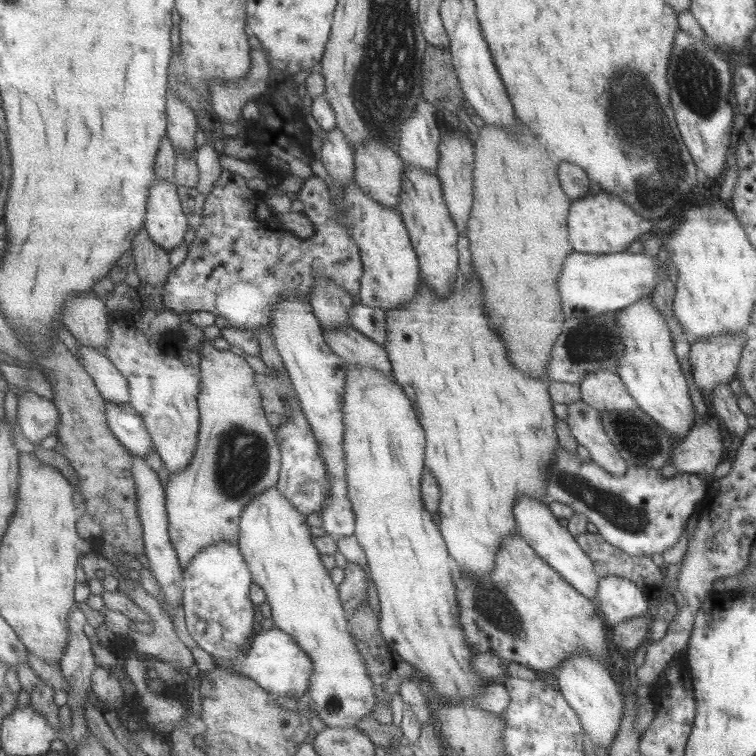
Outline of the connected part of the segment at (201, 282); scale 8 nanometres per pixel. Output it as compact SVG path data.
M225 170L218 181L214 192L206 198L203 224L196 233L196 238L190 246L189 257L181 267L174 268L169 282L164 290L163 302L168 308L181 312L209 310L215 312L223 323L230 324L242 330L258 330L266 328L273 330L275 314L286 295L298 293L312 299L314 287L318 278L330 278L330 281L345 288L350 296L358 297L361 293L361 278L365 266L361 260L357 241L349 234L349 228L341 226L335 216L335 204L328 184L318 175L306 182L306 192L316 194L318 210L332 210L318 214L318 234L312 238L299 238L287 230L285 224L278 218L278 213L268 202L268 193L252 190L248 179L240 173Z

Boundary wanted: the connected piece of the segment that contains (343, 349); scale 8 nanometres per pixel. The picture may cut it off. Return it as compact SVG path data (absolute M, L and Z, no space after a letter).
M352 326L324 328L326 338L337 356L350 366L377 368L382 374L392 374L393 366L385 347Z

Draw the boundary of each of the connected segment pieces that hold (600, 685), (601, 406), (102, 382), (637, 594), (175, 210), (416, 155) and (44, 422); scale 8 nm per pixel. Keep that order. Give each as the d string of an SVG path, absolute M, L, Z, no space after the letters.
M587 652L573 654L555 671L562 697L578 715L582 729L590 737L596 749L609 749L623 720L624 698L610 675L606 664L592 658Z
M600 370L587 374L580 383L581 399L599 412L617 412L633 416L639 414L638 403L630 396L618 373Z
M78 342L78 346L78 356L84 367L93 374L104 398L116 404L131 404L131 382L107 354L99 348L86 346L81 342Z
M623 576L600 577L596 602L611 628L626 618L651 614L649 595L642 592L633 580Z
M157 177L149 200L148 213L148 231L154 242L158 242L158 245L170 253L184 244L186 234L190 232L190 222L175 182Z
M421 97L413 115L401 126L397 153L404 164L415 164L436 174L441 141L440 121L437 108Z
M24 389L19 403L18 422L23 434L39 446L42 440L59 432L62 422L60 407L45 396Z

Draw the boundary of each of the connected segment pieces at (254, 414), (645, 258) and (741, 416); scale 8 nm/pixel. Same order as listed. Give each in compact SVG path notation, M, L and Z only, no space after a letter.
M207 339L202 352L203 383L201 384L202 428L199 449L188 470L171 474L167 489L169 495L170 532L185 570L197 554L210 546L226 540L241 542L241 518L244 510L252 506L265 490L281 481L283 450L278 434L272 426L258 384L256 370L250 366L245 355L238 356L232 350L216 348Z
M572 252L564 262L558 278L558 294L566 318L596 316L600 313L617 312L638 301L650 300L658 287L660 262L644 252L620 252L610 254L584 254Z
M728 382L716 386L709 401L710 405L717 410L716 414L721 418L727 431L740 436L740 438L746 436L751 428L748 425L749 417L740 410L737 397L733 396Z

